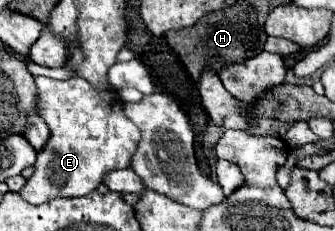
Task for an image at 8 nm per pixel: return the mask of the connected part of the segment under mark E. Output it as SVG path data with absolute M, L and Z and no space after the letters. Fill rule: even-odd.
M34 76L38 88L40 116L50 126L50 144L38 154L36 172L20 190L30 204L44 204L54 196L86 196L112 170L132 166L132 156L140 142L138 126L126 118L124 104L116 90L98 90L84 78L52 80Z

